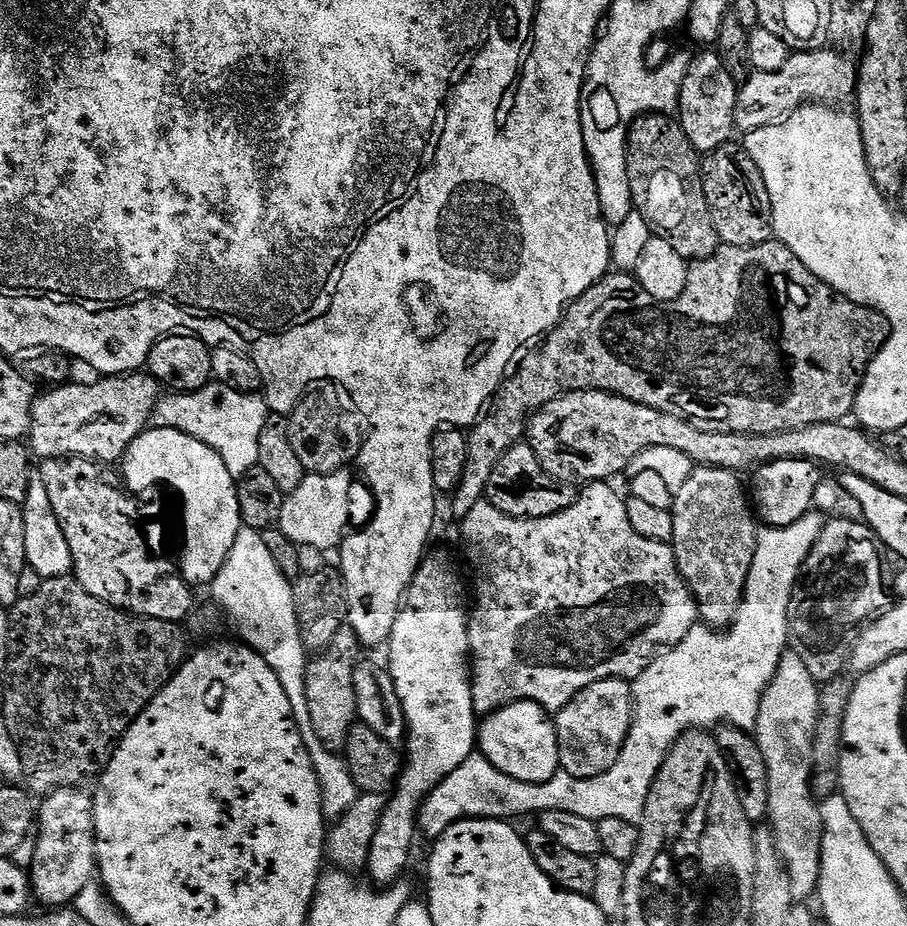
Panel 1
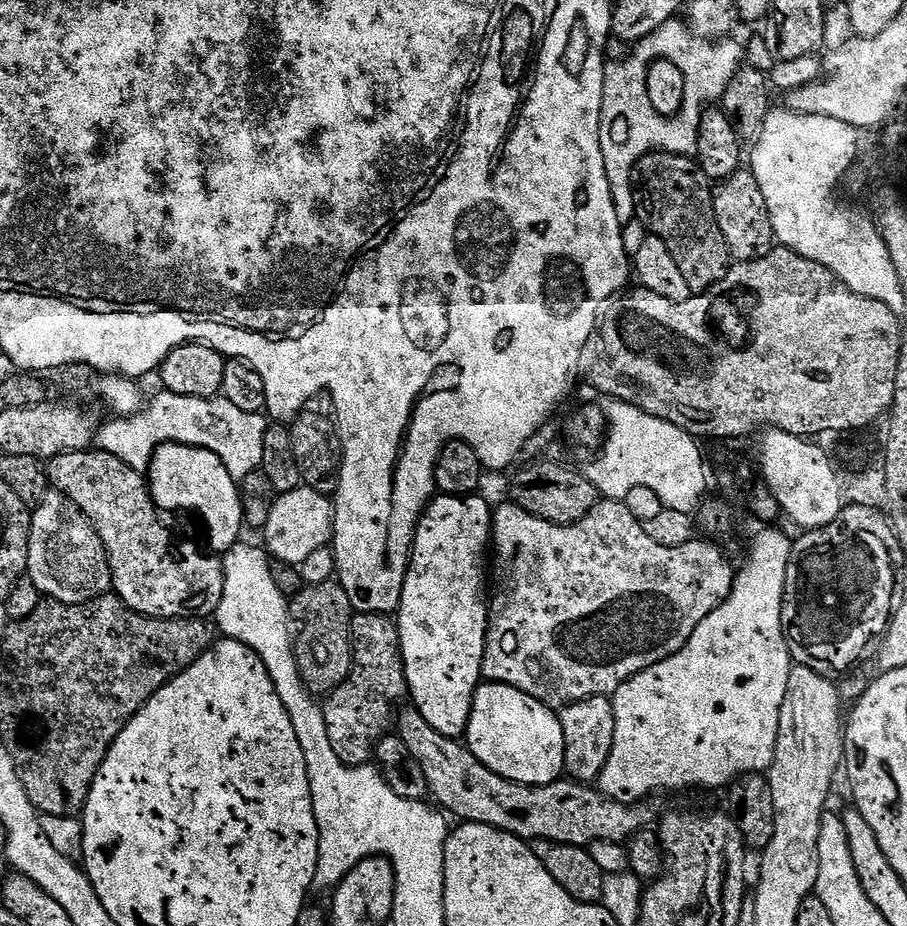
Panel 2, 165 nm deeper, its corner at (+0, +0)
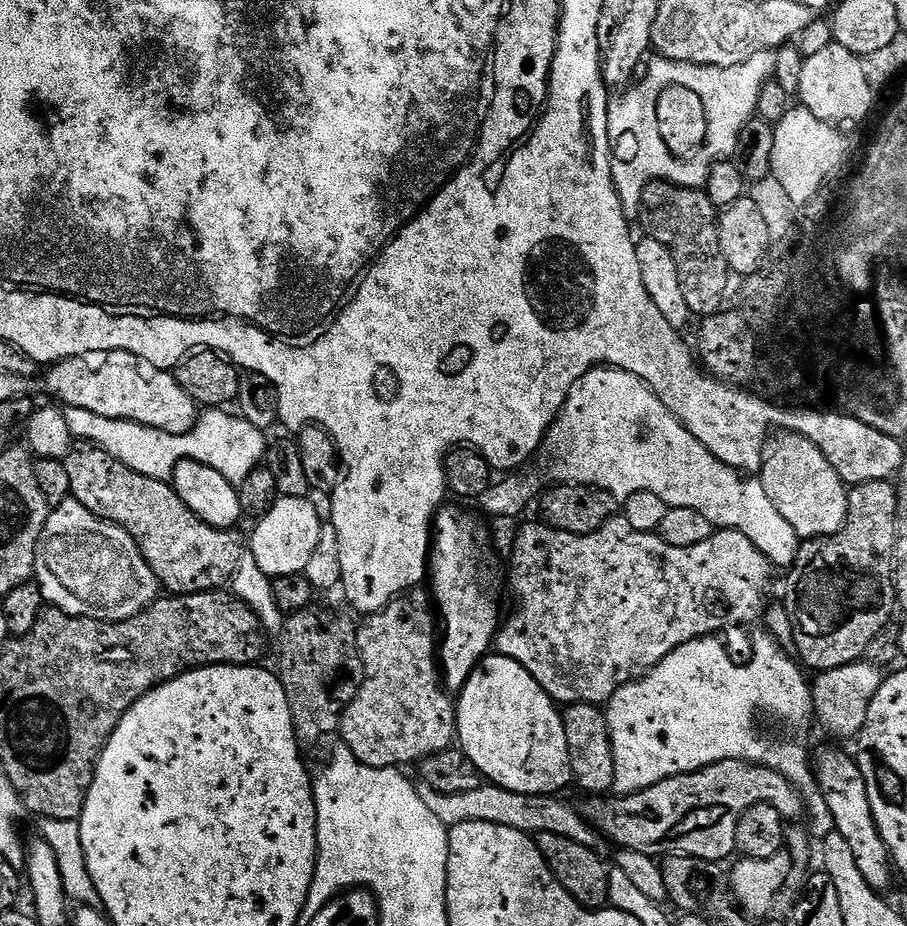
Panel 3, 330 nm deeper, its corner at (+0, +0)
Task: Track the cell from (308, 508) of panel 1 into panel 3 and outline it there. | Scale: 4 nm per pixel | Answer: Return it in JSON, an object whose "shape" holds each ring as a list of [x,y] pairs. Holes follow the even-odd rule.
{"shape":[[[280,496],[272,509],[255,521],[250,553],[262,574],[269,578],[299,576],[306,570],[306,562],[310,562],[318,546],[322,523],[319,510],[310,501],[303,496]]]}

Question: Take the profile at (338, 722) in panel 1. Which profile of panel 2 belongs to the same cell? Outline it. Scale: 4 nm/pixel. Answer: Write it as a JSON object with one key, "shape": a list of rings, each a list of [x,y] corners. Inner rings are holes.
{"shape":[[[379,612],[353,615],[352,669],[346,682],[328,693],[322,704],[334,754],[352,768],[367,765],[373,759],[376,744],[389,735],[393,727],[394,709],[401,703],[400,699],[408,696],[404,655],[400,652],[400,630],[388,620],[391,619]]]}

